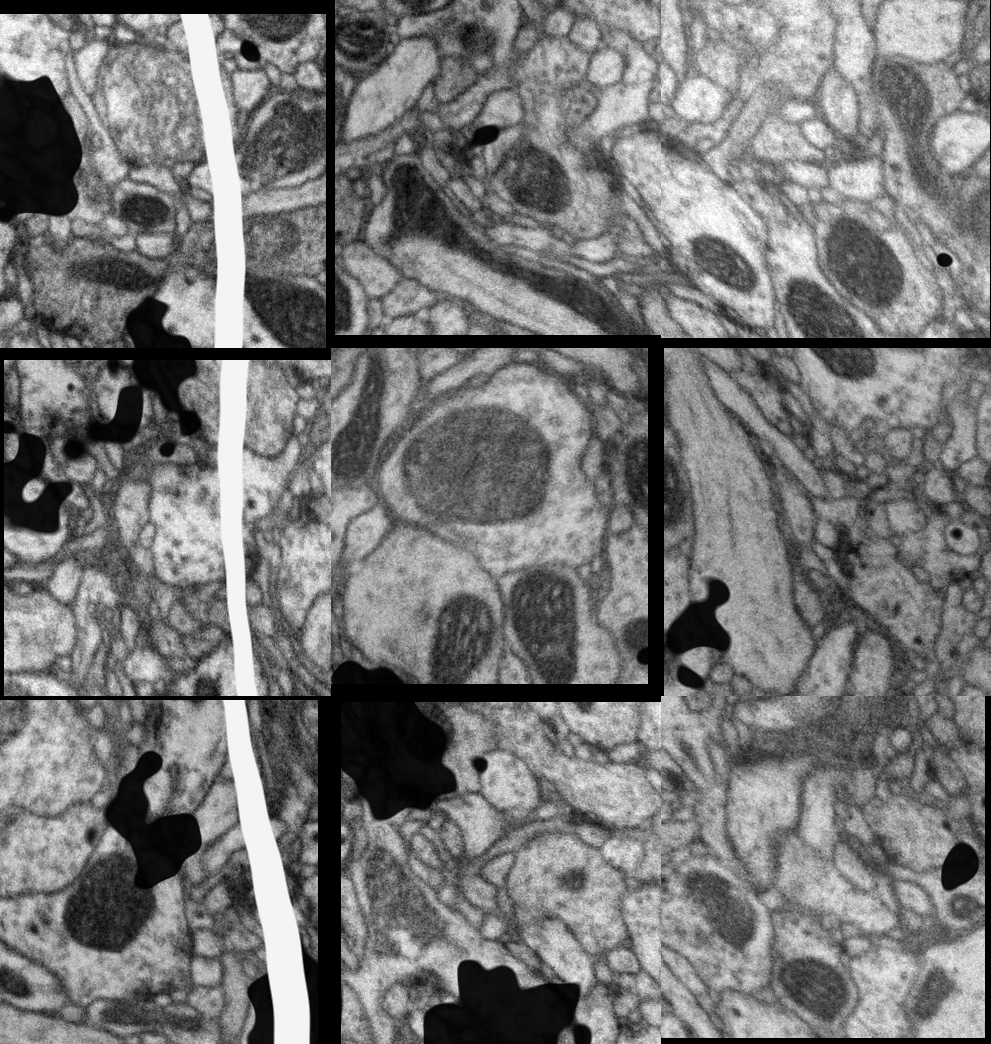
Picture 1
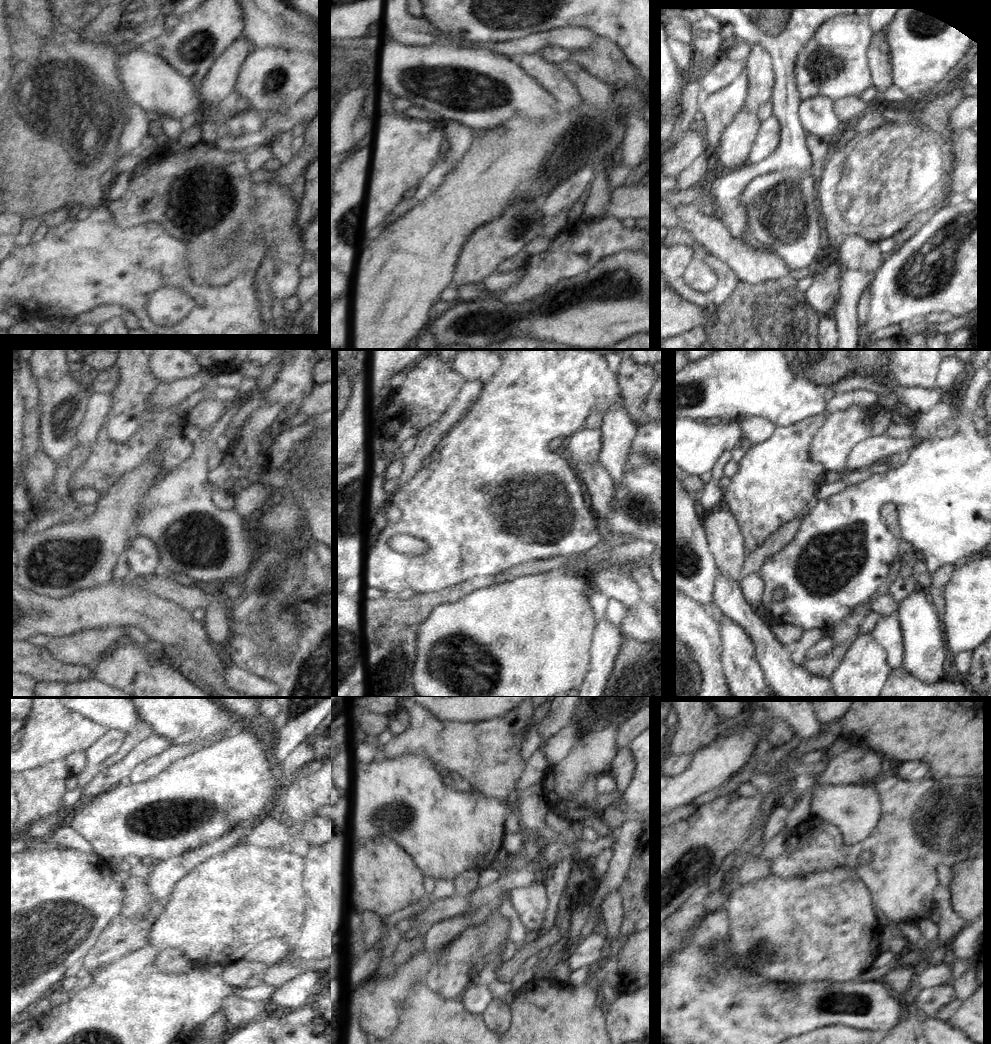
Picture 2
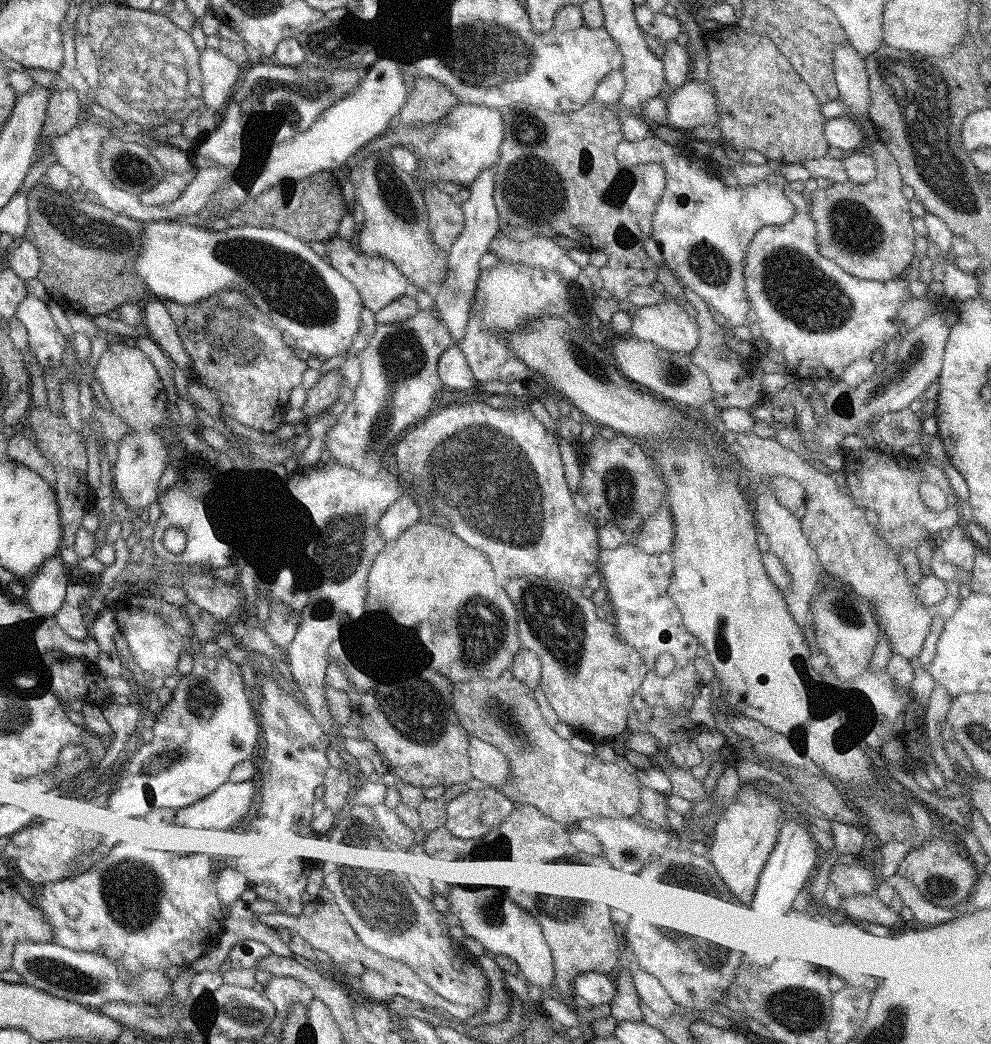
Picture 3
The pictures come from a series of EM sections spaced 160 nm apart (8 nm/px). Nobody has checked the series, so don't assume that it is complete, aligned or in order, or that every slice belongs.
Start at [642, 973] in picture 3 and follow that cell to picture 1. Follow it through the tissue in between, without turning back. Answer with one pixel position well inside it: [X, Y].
[679, 965]

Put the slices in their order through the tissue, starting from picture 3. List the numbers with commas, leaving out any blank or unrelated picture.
3, 1, 2

